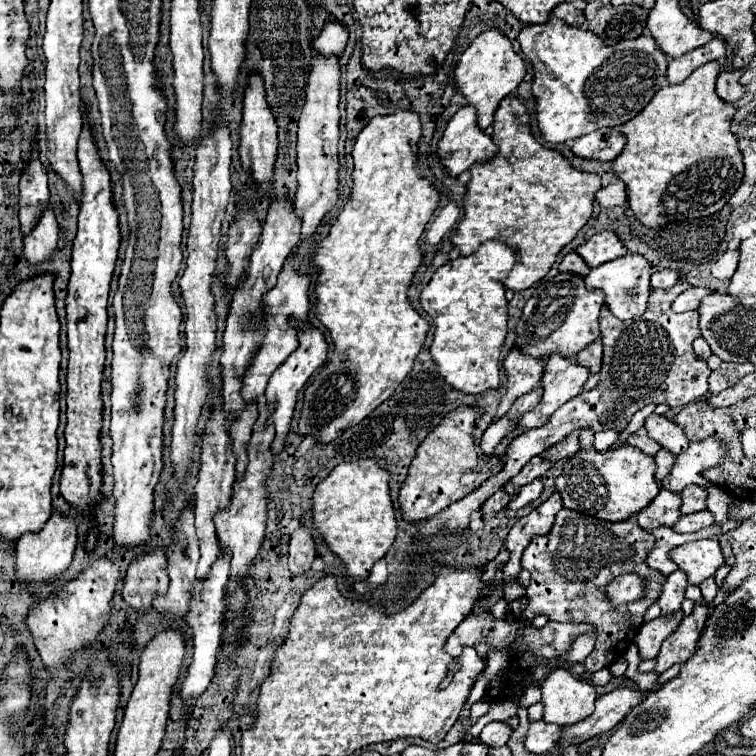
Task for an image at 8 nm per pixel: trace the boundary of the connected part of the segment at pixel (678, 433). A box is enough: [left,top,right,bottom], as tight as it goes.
[644,416,688,454]

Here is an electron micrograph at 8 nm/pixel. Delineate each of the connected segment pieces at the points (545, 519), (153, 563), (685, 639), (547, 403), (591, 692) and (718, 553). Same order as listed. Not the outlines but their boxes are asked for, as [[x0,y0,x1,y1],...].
[[502,492,562,580],[122,548,168,610],[656,606,708,674],[518,354,590,430],[542,668,596,726],[670,540,724,584]]

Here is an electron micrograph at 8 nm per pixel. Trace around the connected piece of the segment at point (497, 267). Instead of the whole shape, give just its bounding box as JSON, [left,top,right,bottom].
[420,240,514,394]

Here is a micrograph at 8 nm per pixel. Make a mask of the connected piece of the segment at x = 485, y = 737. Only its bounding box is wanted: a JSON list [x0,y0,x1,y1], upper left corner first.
[480,722,512,748]

